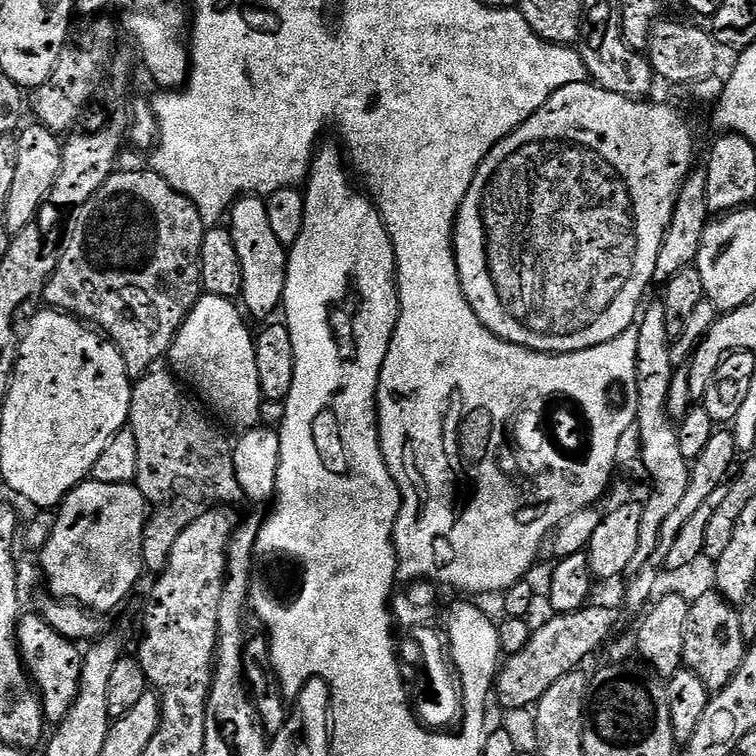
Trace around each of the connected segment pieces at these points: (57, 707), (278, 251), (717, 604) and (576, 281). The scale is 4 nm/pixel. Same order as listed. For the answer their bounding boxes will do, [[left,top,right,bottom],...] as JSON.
[[16,614,84,726],[230,194,288,322],[682,590,750,693],[452,82,696,352]]

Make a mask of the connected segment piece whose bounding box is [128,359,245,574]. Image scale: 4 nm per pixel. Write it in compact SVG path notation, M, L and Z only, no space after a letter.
M167 359L154 362L150 370L133 383L128 424L138 441L138 474L134 483L152 507L142 546L144 567L149 573L164 571L170 550L174 550L174 542L178 542L178 534L182 534L190 522L210 508L236 506L239 500L245 499L234 470L233 441L228 441L212 425L211 419L213 417L193 399L189 389L172 371Z

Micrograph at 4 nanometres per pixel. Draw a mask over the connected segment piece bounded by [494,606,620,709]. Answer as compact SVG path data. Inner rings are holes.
M592 607L553 615L553 620L546 621L541 628L533 631L525 649L503 661L494 685L495 699L500 699L502 707L531 709L540 701L542 694L558 682L558 678L577 671L583 660L590 659L611 638L612 631L620 624L619 614L612 608Z

